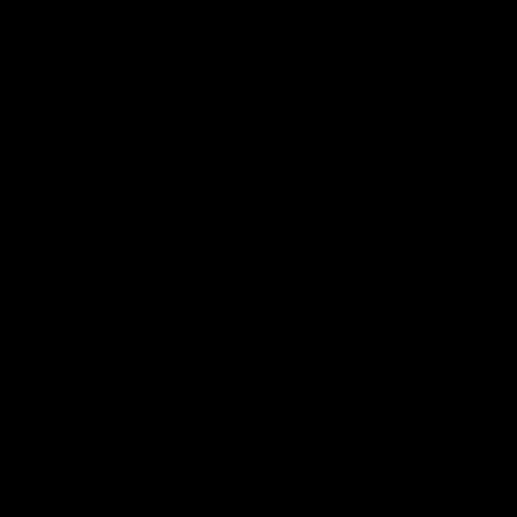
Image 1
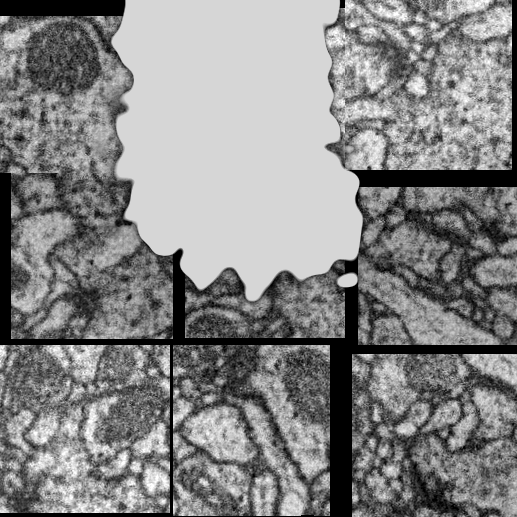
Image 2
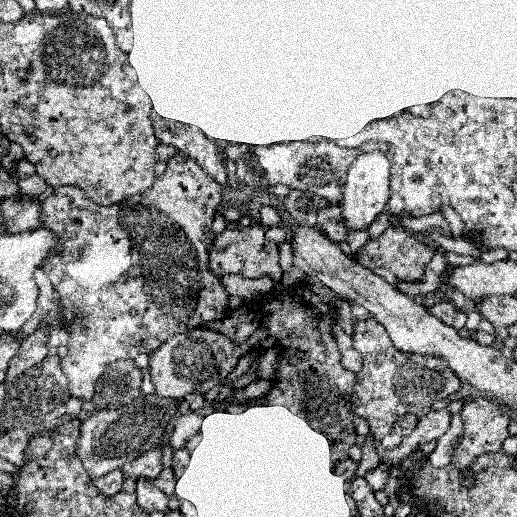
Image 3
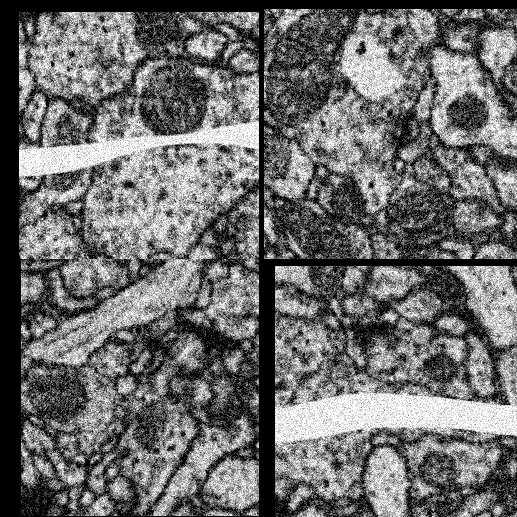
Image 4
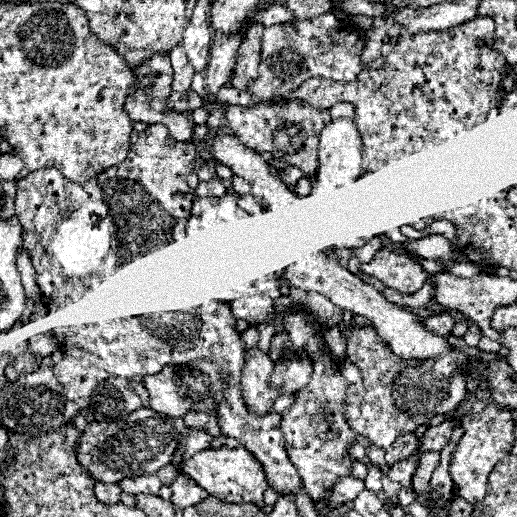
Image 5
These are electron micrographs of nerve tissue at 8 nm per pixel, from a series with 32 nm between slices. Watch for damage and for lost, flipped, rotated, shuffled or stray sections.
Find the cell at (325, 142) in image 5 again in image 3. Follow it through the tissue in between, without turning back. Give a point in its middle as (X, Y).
(366, 191)

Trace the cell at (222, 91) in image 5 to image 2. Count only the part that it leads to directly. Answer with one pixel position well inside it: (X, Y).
(459, 138)

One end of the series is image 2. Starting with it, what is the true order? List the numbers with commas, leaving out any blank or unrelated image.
2, 3, 4, 5

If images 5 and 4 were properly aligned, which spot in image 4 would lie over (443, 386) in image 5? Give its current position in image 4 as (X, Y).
(35, 388)

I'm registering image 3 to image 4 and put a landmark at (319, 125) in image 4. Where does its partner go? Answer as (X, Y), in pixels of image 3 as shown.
(145, 319)

